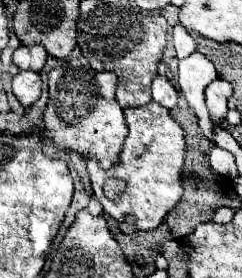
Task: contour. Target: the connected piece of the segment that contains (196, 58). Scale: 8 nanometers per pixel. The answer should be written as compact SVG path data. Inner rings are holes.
M200 52L190 54L188 58L180 60L178 64L178 86L192 110L196 112L200 120L202 134L211 142L214 142L212 135L212 122L208 116L208 108L204 104L204 90L206 86L216 80L218 74L214 70L214 64Z

